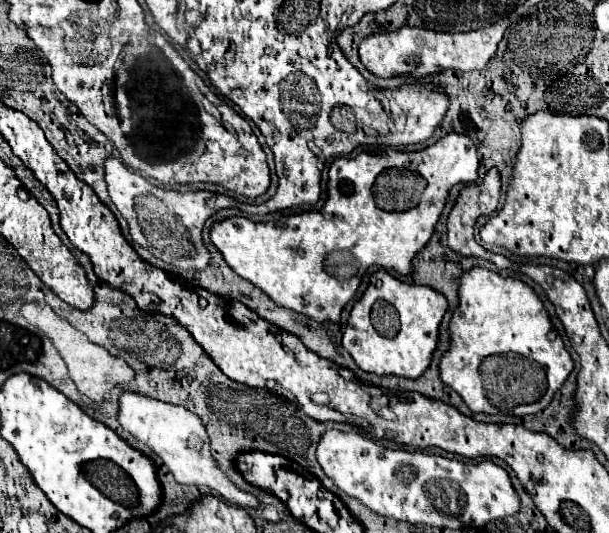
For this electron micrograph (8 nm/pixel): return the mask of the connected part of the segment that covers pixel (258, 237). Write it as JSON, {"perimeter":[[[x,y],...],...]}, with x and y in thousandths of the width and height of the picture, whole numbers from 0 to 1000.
{"perimeter":[[[736,250],[732,257],[719,261],[713,272],[700,276],[696,283],[683,283],[683,287],[634,280],[631,287],[591,287],[588,295],[555,295],[542,310],[542,325],[539,325],[539,332],[542,332],[542,340],[539,340],[539,373],[535,373],[535,381],[532,381],[532,388],[525,396],[496,396],[496,400],[486,400],[486,403],[470,403],[463,415],[437,415],[437,418],[417,418],[417,415],[411,415],[404,407],[378,407],[371,415],[355,418],[348,426],[348,433],[345,433],[345,445],[348,445],[348,456],[358,463],[358,471],[368,478],[368,490],[394,520],[401,520],[404,527],[420,535],[427,546],[433,546],[456,576],[496,587],[496,591],[502,591],[502,595],[509,595],[516,602],[525,602],[525,606],[555,606],[565,572],[581,557],[581,550],[585,550],[585,542],[588,542],[588,535],[594,527],[594,516],[611,497],[627,501],[627,505],[644,505],[644,508],[660,512],[660,516],[670,516],[677,508],[677,490],[700,463],[700,456],[706,452],[706,445],[713,437],[713,422],[719,418],[719,411],[726,403],[726,392],[732,385],[739,355],[745,347],[752,347],[752,343],[762,343],[762,347],[778,343],[785,336],[785,313],[788,313],[788,302],[782,295],[778,268],[772,265],[772,257],[752,253],[752,250]]]}

